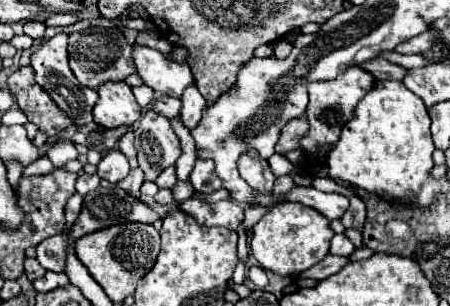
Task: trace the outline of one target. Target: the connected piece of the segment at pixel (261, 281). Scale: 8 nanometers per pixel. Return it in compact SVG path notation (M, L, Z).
M258 266L251 267L247 272L248 278L259 288L264 290L268 285L268 278L264 269Z

